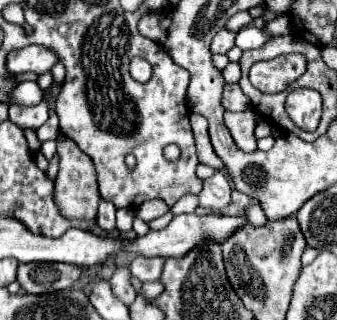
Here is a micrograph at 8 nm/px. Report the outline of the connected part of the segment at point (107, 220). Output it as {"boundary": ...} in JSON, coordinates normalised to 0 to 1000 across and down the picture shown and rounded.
{"boundary":[[[294,628],[294,659],[288,659],[288,703],[312,722],[335,722],[341,716],[341,647],[323,628]]]}

